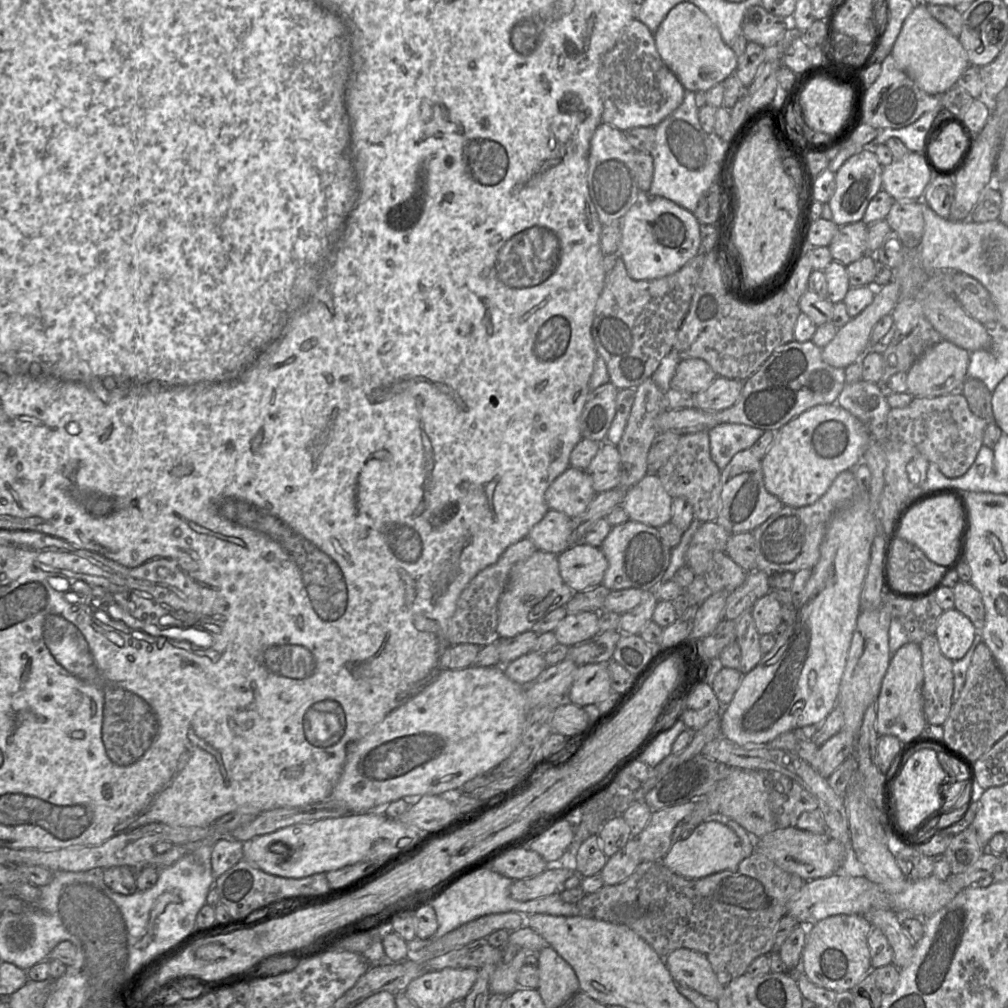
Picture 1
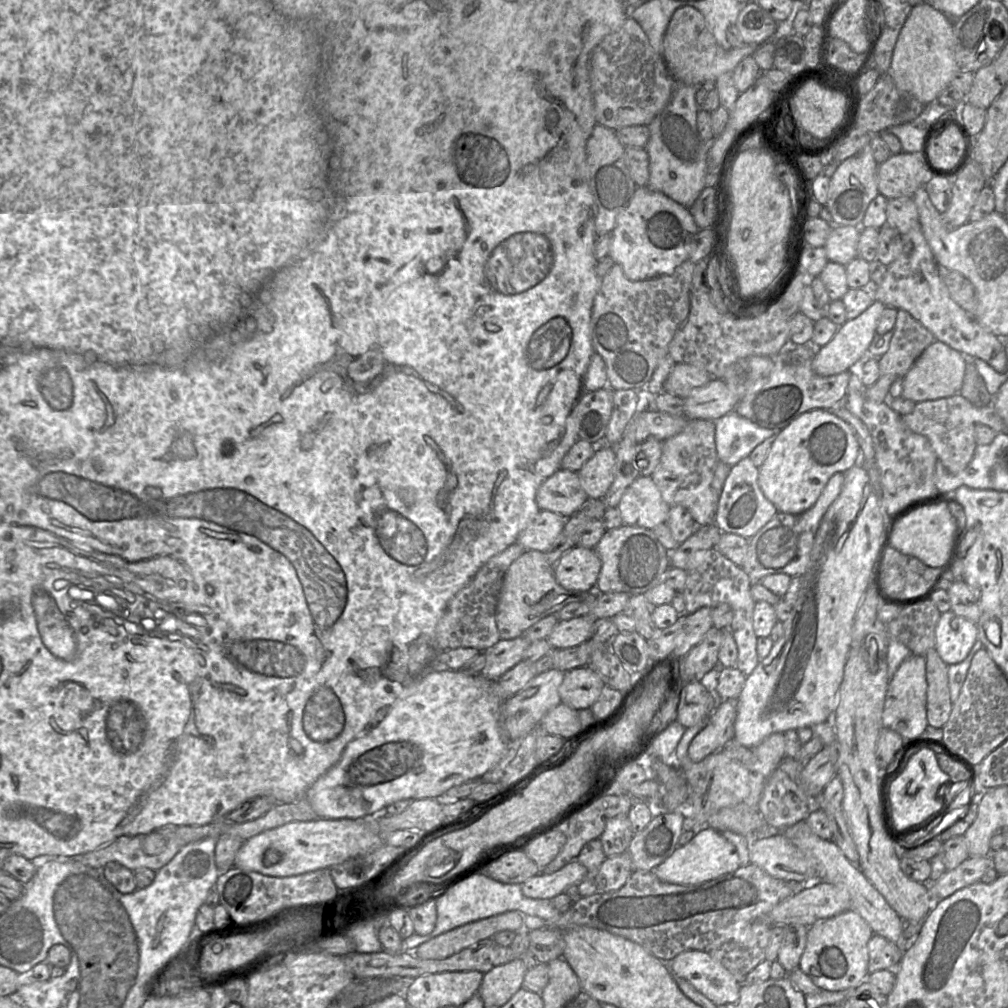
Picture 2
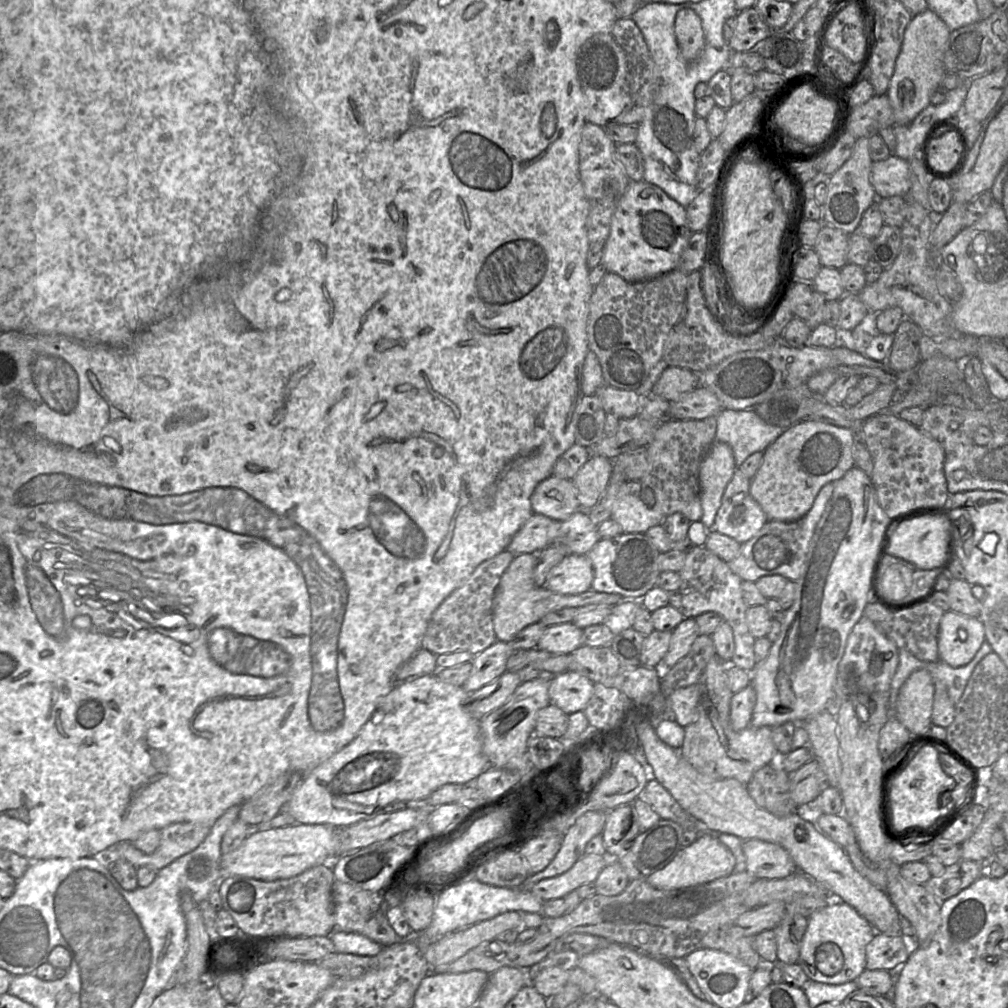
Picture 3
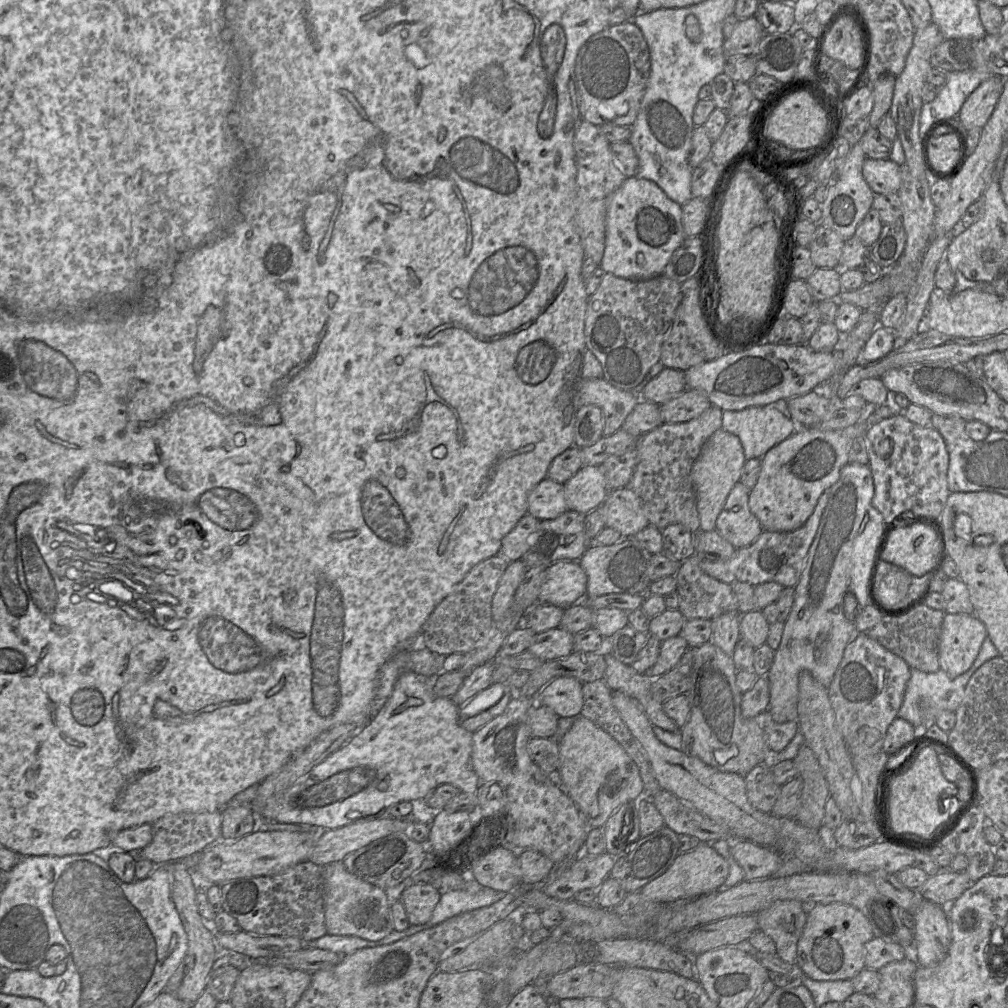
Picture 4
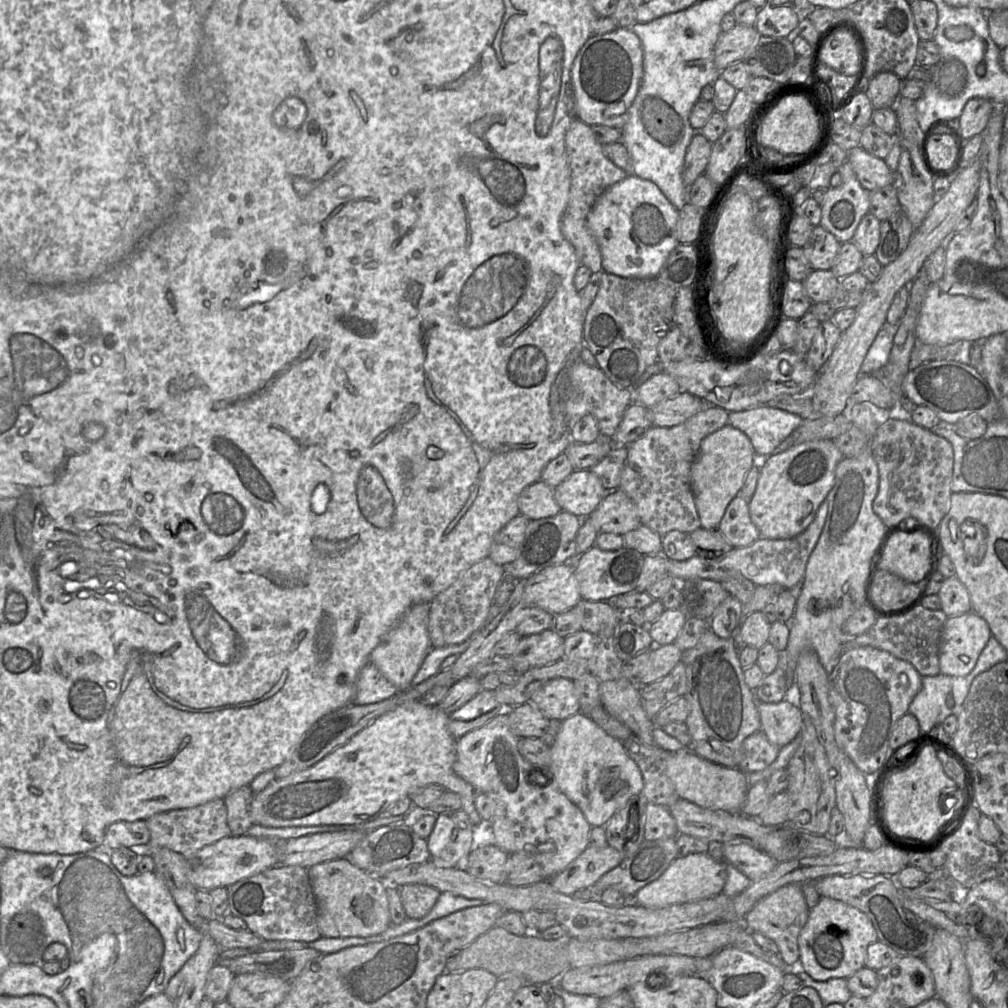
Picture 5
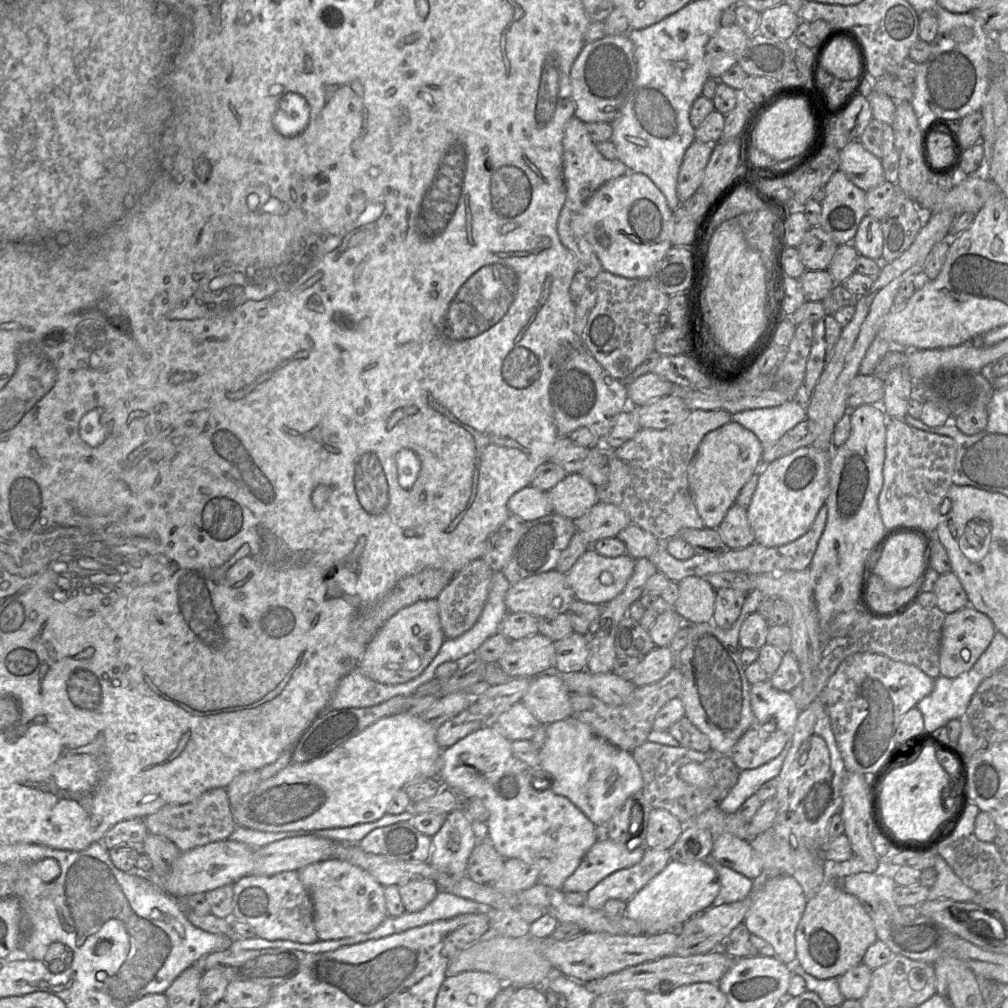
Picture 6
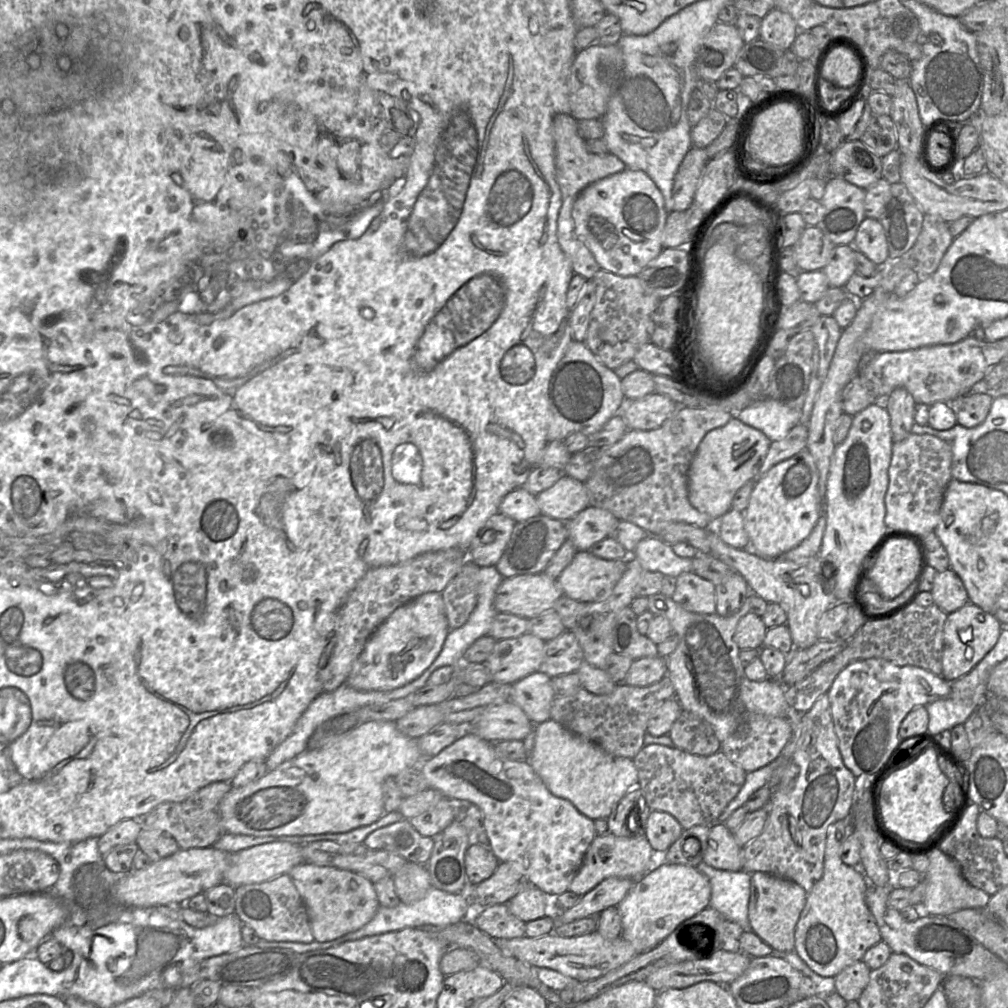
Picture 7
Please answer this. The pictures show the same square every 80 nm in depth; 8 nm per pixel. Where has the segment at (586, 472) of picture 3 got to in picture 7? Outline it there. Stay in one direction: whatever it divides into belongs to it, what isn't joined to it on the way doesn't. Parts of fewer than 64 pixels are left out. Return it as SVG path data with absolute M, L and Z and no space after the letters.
M562 474L550 488L536 495L541 514L563 522L569 521L589 506L583 482Z

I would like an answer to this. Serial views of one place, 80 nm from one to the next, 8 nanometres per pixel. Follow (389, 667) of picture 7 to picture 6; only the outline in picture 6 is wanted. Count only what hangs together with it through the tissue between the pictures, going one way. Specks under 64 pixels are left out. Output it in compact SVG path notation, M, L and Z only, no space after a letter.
M436 598L420 600L397 611L377 630L356 668L379 683L405 683L424 671L444 639Z

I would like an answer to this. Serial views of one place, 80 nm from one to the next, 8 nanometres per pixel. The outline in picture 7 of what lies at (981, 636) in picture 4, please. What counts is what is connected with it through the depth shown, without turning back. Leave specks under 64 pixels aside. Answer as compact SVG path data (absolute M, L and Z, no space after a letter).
M971 602L947 614L943 628L942 677L953 682L970 672L995 646L1002 628L992 613L985 612Z

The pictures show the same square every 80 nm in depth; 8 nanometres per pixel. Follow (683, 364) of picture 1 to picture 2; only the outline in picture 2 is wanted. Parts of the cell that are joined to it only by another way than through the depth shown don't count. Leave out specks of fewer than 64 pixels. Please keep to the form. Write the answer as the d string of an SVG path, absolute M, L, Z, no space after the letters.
M676 363L663 384L663 392L685 399L692 390L704 386L711 379L703 368Z

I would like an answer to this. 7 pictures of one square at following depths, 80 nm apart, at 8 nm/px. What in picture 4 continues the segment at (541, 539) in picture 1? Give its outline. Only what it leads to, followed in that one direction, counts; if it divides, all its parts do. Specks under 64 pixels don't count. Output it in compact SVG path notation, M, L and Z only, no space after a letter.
M527 513L518 521L515 527L502 539L499 553L495 556L502 556L509 562L521 560L530 547L531 536L536 532L539 523L540 520Z

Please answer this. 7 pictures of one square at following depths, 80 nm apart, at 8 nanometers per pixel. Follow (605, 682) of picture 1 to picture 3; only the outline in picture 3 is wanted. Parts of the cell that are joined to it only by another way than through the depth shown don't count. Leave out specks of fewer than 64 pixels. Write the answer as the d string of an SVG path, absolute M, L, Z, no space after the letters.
M565 671L551 676L548 689L550 704L568 715L583 711L593 694L593 688L594 682L578 672Z

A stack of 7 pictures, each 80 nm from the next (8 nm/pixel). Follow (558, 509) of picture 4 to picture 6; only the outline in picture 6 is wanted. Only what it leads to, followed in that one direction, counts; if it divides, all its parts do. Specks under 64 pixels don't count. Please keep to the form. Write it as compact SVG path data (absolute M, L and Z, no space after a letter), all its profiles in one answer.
M532 485L513 494L507 502L507 508L511 515L522 519L524 522L553 513L547 492L543 492Z

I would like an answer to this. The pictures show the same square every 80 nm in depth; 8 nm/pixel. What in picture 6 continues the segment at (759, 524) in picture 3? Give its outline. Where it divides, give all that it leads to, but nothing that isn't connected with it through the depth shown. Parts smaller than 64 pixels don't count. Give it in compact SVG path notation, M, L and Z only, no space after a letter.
M736 504L732 505L718 527L728 549L742 549L755 543L746 510Z

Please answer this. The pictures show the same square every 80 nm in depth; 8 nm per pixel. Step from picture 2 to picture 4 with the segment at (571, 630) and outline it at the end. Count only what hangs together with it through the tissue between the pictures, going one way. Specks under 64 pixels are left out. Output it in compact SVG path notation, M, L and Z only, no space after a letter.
M561 627L534 635L526 651L543 662L568 656L573 652L574 635Z

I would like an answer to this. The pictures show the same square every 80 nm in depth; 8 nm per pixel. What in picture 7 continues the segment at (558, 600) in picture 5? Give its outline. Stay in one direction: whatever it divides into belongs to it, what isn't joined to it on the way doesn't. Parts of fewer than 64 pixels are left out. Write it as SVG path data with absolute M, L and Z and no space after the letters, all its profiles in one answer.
M543 572L519 575L502 580L496 590L494 607L497 613L513 614L529 620L552 611L562 595L557 580Z

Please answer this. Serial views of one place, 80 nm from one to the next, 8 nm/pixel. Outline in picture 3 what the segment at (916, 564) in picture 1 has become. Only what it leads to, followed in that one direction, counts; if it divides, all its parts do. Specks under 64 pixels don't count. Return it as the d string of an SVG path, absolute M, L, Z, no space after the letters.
M891 556L881 566L877 591L887 603L899 605L925 594L937 574L937 568L922 570Z

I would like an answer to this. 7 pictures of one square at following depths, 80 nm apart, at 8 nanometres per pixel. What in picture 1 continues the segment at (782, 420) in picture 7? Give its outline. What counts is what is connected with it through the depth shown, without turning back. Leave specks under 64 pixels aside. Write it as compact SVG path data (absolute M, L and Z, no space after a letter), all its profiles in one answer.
M743 424L717 425L708 431L711 459L722 471L736 453L750 448L763 433Z

